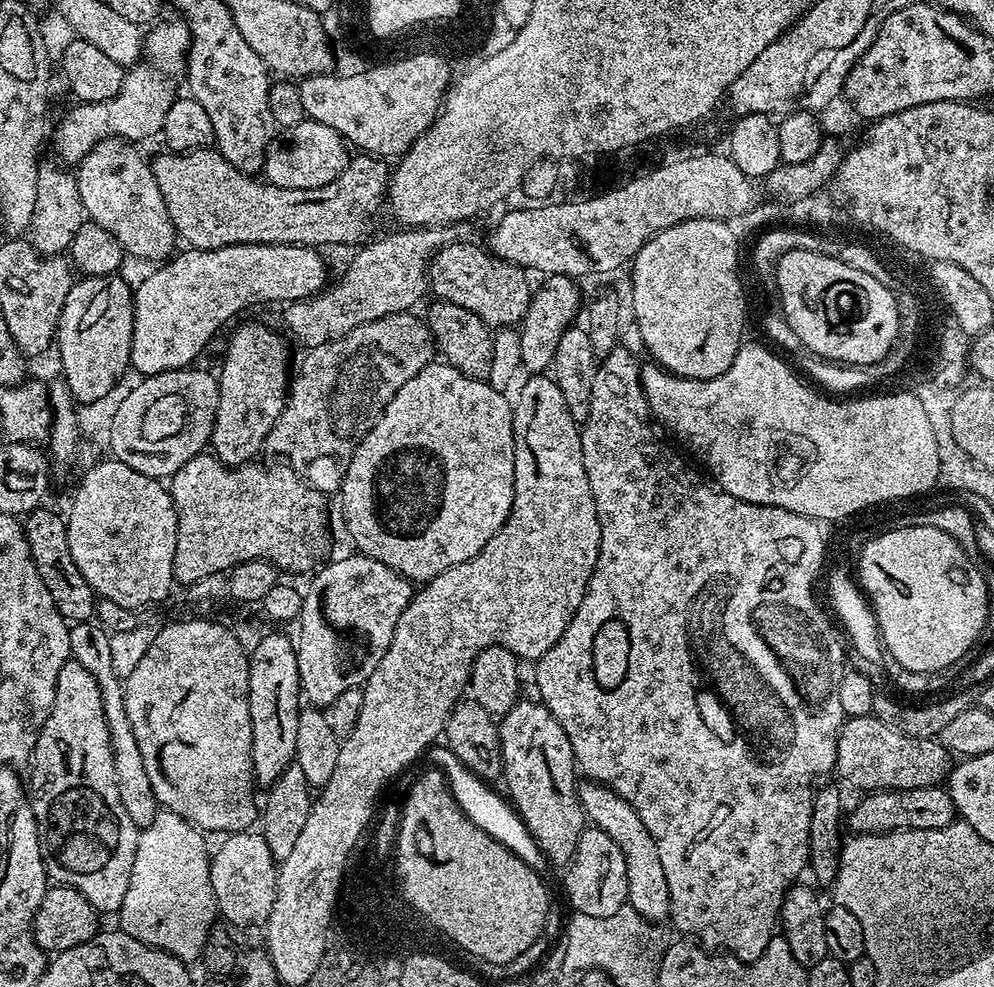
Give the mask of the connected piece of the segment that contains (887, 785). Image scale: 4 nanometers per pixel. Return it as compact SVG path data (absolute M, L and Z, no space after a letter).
M874 714L845 719L840 729L835 771L848 784L861 788L861 793L901 792L922 786L940 786L954 767L953 757L936 738L914 738L886 726Z

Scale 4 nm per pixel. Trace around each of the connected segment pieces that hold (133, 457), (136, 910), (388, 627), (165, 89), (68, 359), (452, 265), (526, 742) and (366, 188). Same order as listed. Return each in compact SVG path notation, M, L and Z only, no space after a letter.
M195 368L164 371L160 375L143 377L118 404L111 420L108 438L111 455L131 469L159 480L170 478L186 462L199 455L211 441L213 422L220 401L217 377Z
M167 810L157 811L154 822L150 822L150 826L140 833L130 886L126 886L126 898L122 898L118 913L119 931L152 948L161 948L185 962L191 962L194 958L196 960L201 955L209 929L214 924L214 897L208 869L210 848L204 845L204 840L205 833L187 824L178 814Z
M363 554L355 555L344 556L333 564L325 563L311 577L312 585L304 592L298 621L300 640L298 639L296 644L296 657L302 696L312 706L332 704L334 698L338 698L338 694L351 688L361 687L368 681L370 674L374 674L378 662L382 662L382 654L390 650L390 642L394 638L398 618L406 610L414 595L413 581L374 558Z
M161 19L147 29L142 40L142 59L125 71L122 86L114 98L102 103L77 103L77 108L70 109L61 118L56 128L56 152L65 160L65 165L79 165L81 158L90 154L92 147L104 140L119 138L141 142L147 136L160 132L162 122L166 122L166 110L170 110L178 98L176 87L179 84L181 87L188 67L188 25L183 19L175 19Z
M88 274L83 278L77 279L72 289L66 297L65 305L62 306L60 322L56 328L54 344L60 347L60 364L64 367L62 379L68 384L68 389L72 391L72 398L77 405L96 404L103 396L108 396L112 392L112 387L119 382L124 376L124 371L129 371L132 363L132 335L134 334L134 310L136 309L136 301L134 299L134 289L123 280L118 274Z
M472 242L448 244L433 257L427 279L435 299L466 306L470 314L478 314L493 329L511 329L523 321L532 302L533 285L528 285L529 273L517 264L492 255L487 247Z
M521 699L499 721L500 753L504 759L502 780L508 783L508 792L512 795L511 803L528 827L529 834L544 852L545 858L553 865L567 866L576 852L578 838L586 827L586 817L578 795L576 757L572 754L570 738L566 738L562 726L554 718L552 711L542 702L533 700Z
M199 148L187 154L179 152L161 151L161 156L157 160L151 161L152 173L158 182L158 190L162 194L162 198L168 207L168 213L172 219L172 224L176 228L176 235L181 241L184 240L189 249L194 248L225 248L226 246L234 246L235 244L297 244L300 248L316 248L320 244L354 244L360 246L365 243L372 235L372 219L380 212L380 204L385 203L386 193L388 190L388 181L390 179L390 168L383 159L377 158L371 154L356 154L349 159L348 165L344 167L344 172L338 178L334 178L334 182L330 182L326 186L318 186L310 190L294 190L293 188L283 188L282 186L274 186L267 182L261 182L259 179L253 178L249 173L240 172L234 166L230 166L230 162L226 162L219 152L212 148Z

